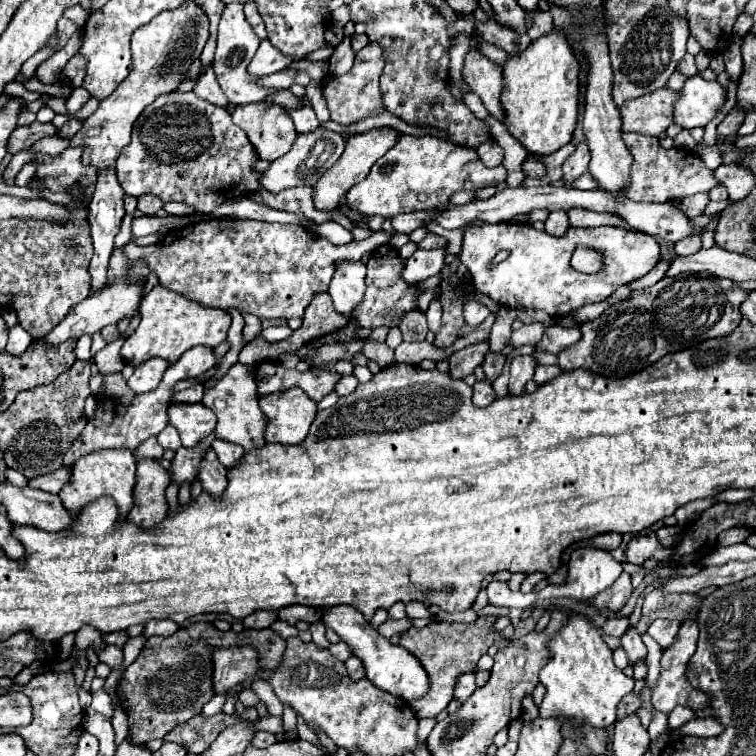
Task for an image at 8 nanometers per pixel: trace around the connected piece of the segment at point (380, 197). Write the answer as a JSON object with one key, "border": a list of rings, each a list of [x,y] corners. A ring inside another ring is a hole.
{"border":[[[400,136],[398,144],[388,150],[370,170],[370,174],[358,182],[348,194],[348,206],[372,216],[380,214],[384,218],[394,218],[402,212],[444,208],[450,202],[450,196],[460,190],[478,190],[486,186],[498,186],[506,180],[506,168],[488,168],[478,158],[476,150],[458,146],[450,140],[434,136]]]}

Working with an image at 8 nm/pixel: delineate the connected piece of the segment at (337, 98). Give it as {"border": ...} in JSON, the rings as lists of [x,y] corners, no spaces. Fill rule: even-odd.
{"border":[[[370,42],[366,48],[362,48],[356,54],[354,66],[348,74],[344,76],[326,76],[324,82],[324,98],[328,102],[328,110],[330,110],[330,118],[338,124],[354,124],[360,118],[368,116],[374,110],[384,110],[382,104],[382,96],[378,90],[378,78],[382,74],[384,68],[384,58],[382,58],[382,48],[374,42]]]}

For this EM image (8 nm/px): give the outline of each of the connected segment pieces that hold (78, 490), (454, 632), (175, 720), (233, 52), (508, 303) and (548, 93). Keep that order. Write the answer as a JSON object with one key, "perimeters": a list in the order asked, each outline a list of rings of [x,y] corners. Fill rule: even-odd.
{"perimeters":[[[[100,450],[82,456],[72,466],[72,478],[60,490],[60,498],[64,508],[70,514],[76,514],[86,504],[94,502],[100,496],[112,496],[120,508],[120,514],[126,516],[132,508],[132,492],[134,492],[134,472],[136,472],[136,458],[130,450]]],[[[490,616],[490,618],[478,618],[474,624],[432,622],[430,626],[422,628],[422,630],[410,628],[408,632],[404,632],[400,646],[404,646],[410,654],[414,654],[418,658],[418,662],[424,666],[424,670],[428,672],[428,678],[430,678],[430,690],[426,692],[426,696],[410,702],[410,708],[414,710],[414,716],[418,720],[420,718],[434,718],[442,710],[446,710],[446,706],[454,698],[452,692],[454,692],[456,678],[464,672],[476,670],[480,656],[486,654],[492,644],[506,646],[506,640],[498,632],[492,630],[494,620],[496,618]]],[[[210,622],[190,624],[188,628],[180,628],[170,638],[150,636],[146,640],[140,656],[126,668],[122,680],[118,682],[118,690],[116,690],[116,696],[120,700],[120,706],[126,712],[128,724],[130,724],[128,740],[132,744],[146,744],[152,738],[164,738],[164,734],[168,734],[178,724],[184,724],[190,718],[198,716],[202,712],[202,706],[206,702],[210,702],[210,698],[214,696],[214,686],[212,686],[212,666],[214,666],[212,664],[212,652],[216,648],[232,648],[232,646],[254,646],[258,650],[262,670],[272,670],[272,668],[278,668],[280,666],[282,654],[286,650],[286,640],[278,638],[278,634],[274,634],[274,630],[270,630],[270,628],[266,628],[266,630],[242,630],[240,634],[236,634],[234,630],[220,632]]],[[[232,2],[226,4],[220,24],[218,24],[218,40],[216,40],[216,58],[214,58],[214,70],[216,70],[216,78],[218,84],[222,88],[222,92],[228,96],[228,100],[232,104],[250,104],[250,102],[262,102],[268,96],[276,94],[278,88],[264,88],[260,84],[256,84],[258,78],[250,76],[246,66],[250,64],[250,58],[256,54],[258,50],[258,36],[254,34],[252,26],[248,24],[246,16],[244,16],[244,4]]],[[[502,222],[502,224],[480,224],[480,226],[470,226],[464,230],[464,242],[462,242],[462,264],[470,270],[472,274],[472,286],[490,296],[494,302],[506,308],[534,308],[534,310],[544,310],[550,316],[566,316],[574,312],[580,306],[586,304],[596,304],[606,300],[618,286],[630,284],[632,280],[638,280],[646,276],[656,262],[660,260],[660,246],[654,236],[648,236],[644,232],[636,230],[624,230],[624,228],[614,228],[614,226],[600,226],[600,228],[568,228],[568,232],[560,238],[550,236],[548,232],[536,230],[532,224],[512,224],[512,222]],[[578,248],[594,248],[602,254],[604,264],[602,270],[596,274],[582,274],[576,272],[570,266],[572,252]],[[500,250],[510,250],[510,256],[500,262],[492,264],[492,258]]],[[[550,32],[536,42],[532,42],[524,54],[512,54],[504,62],[504,90],[500,96],[500,104],[504,110],[504,126],[508,132],[528,150],[532,156],[546,156],[566,146],[576,128],[578,116],[578,60],[568,46],[568,40],[560,32]]]]}

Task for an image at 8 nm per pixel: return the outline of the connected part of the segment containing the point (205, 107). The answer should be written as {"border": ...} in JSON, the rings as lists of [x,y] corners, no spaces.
{"border":[[[174,92],[146,106],[134,124],[132,142],[116,160],[116,172],[120,186],[130,196],[154,194],[162,202],[182,202],[204,214],[210,214],[222,202],[258,192],[270,208],[298,212],[318,224],[328,220],[328,212],[316,210],[314,190],[308,186],[288,188],[278,194],[262,190],[262,174],[254,170],[256,162],[258,154],[254,154],[254,146],[250,146],[246,132],[232,122],[226,108],[214,106],[194,92]]]}

